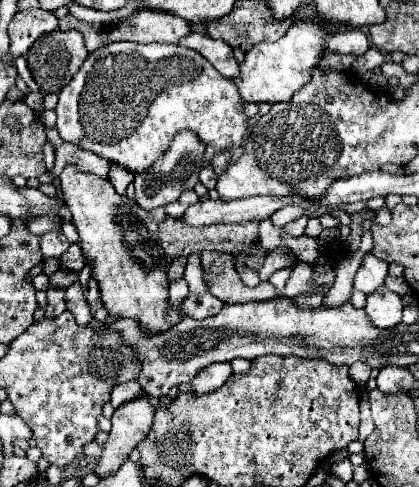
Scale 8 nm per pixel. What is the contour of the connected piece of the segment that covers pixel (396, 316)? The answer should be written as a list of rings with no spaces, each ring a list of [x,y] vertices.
[[[385,286],[377,288],[373,294],[367,296],[367,318],[377,328],[393,328],[402,322],[403,302],[402,297]]]

